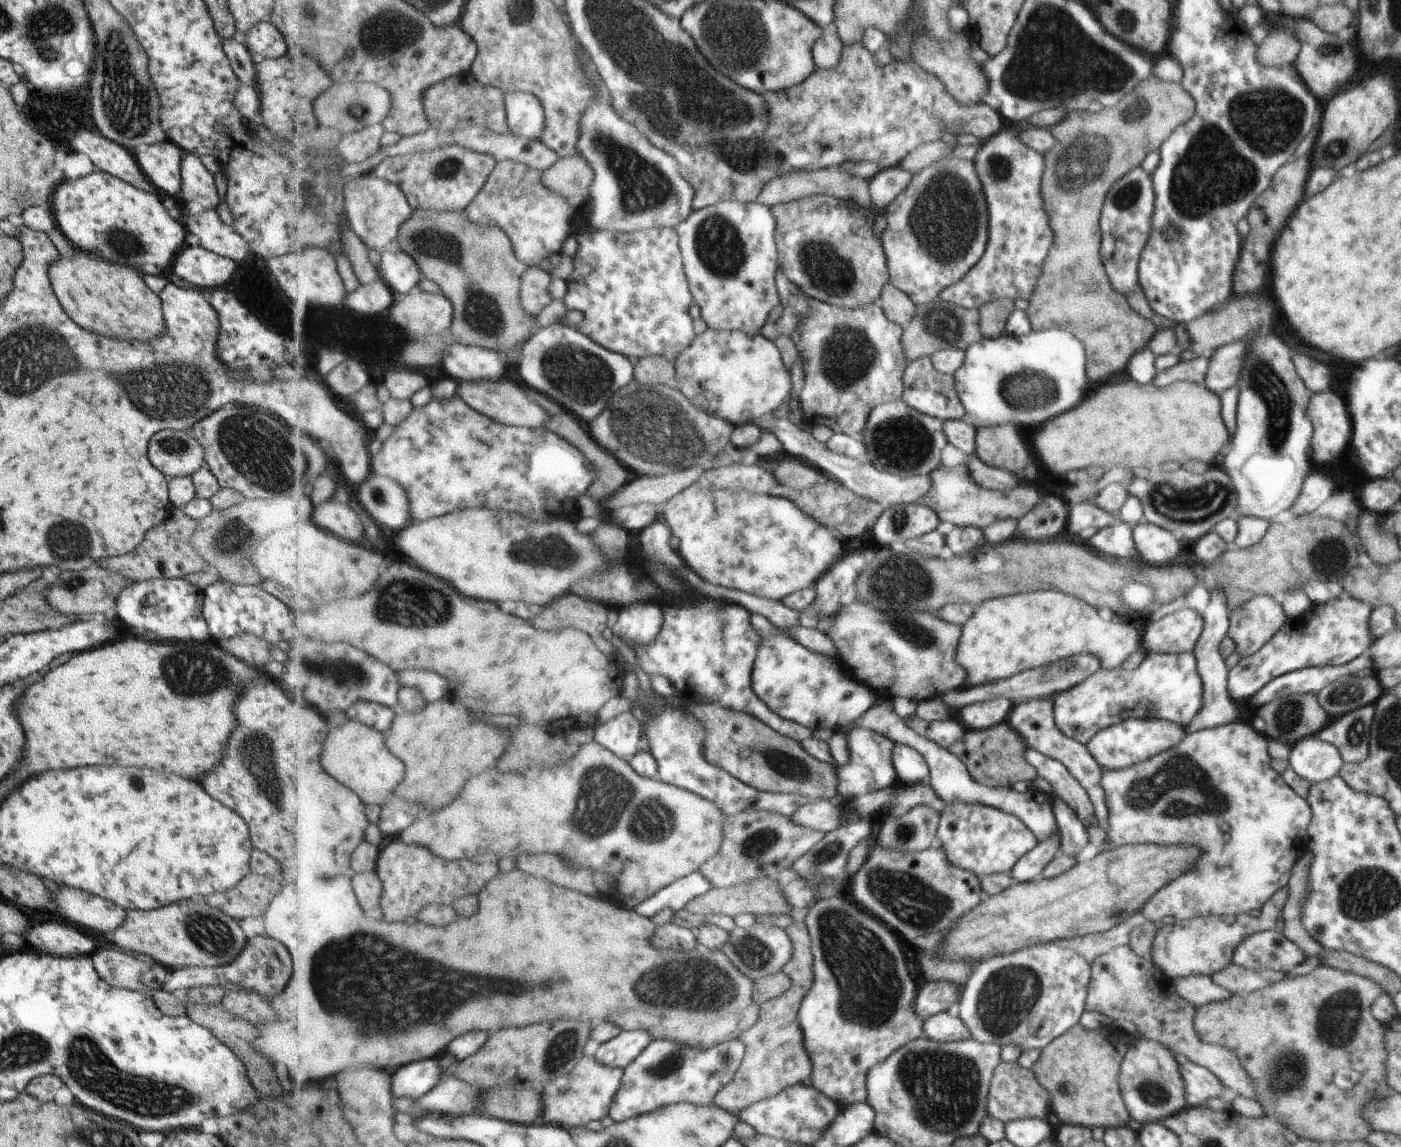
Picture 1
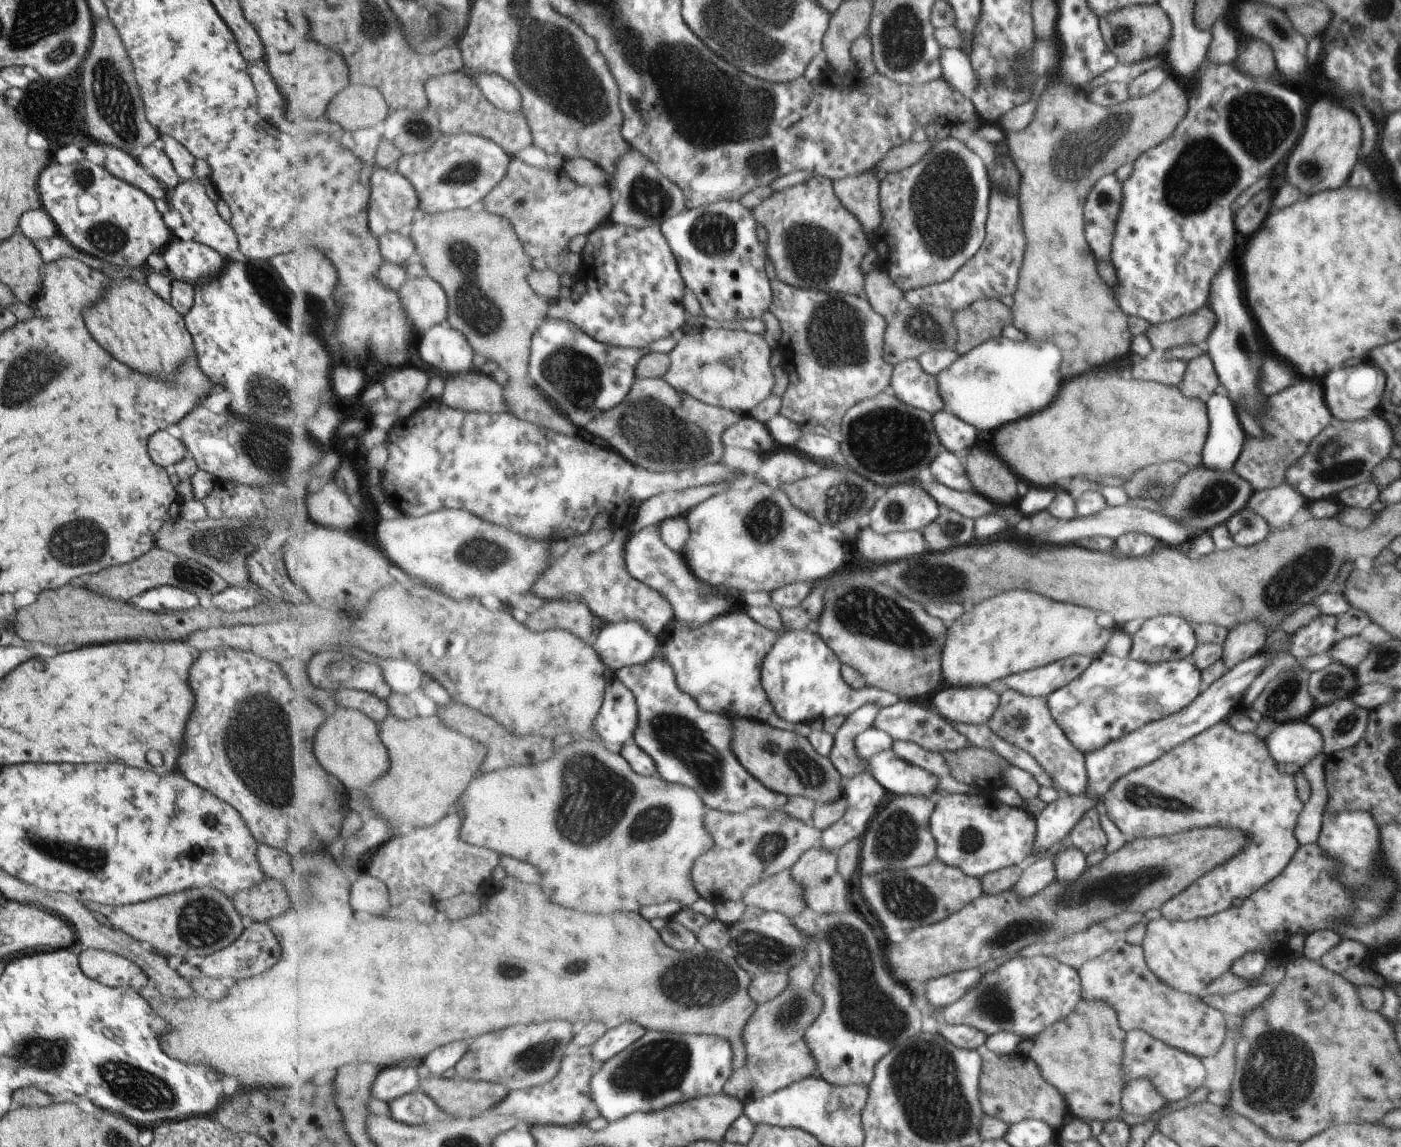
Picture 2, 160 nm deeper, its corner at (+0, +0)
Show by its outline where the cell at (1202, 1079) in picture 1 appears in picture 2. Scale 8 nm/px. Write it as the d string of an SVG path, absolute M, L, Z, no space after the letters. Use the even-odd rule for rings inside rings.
M1129 1031L1124 1040L1123 1054L1123 1088L1135 1079L1147 1079L1152 1087L1166 1100L1175 1102L1181 1100L1204 1081L1205 1069L1196 1056L1187 1054L1179 1049L1167 1046L1160 1040L1149 1036L1145 1031Z

